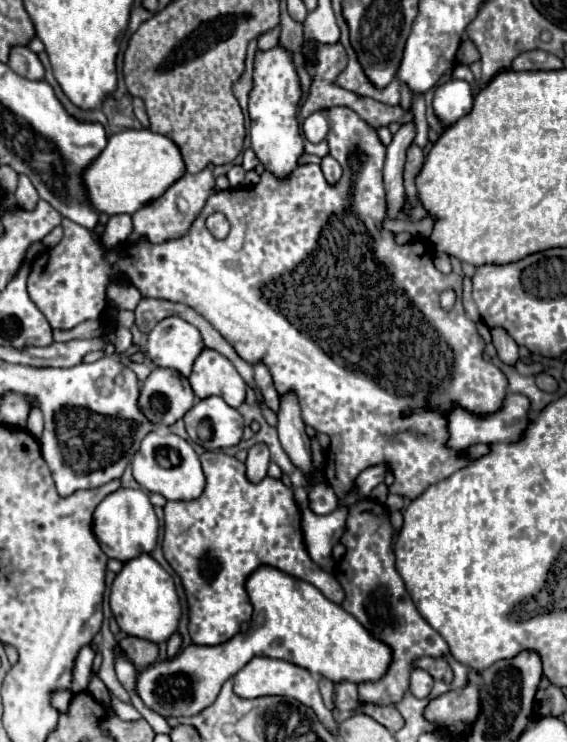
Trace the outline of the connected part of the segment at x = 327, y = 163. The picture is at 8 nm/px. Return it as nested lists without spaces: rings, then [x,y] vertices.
[[[325,156],[323,162],[321,162],[321,170],[323,170],[323,176],[329,184],[337,184],[339,178],[341,178],[341,166],[337,160],[333,160],[331,156]]]

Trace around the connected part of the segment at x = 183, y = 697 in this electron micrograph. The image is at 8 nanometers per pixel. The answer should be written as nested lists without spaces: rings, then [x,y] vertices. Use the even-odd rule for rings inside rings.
[[[261,566],[247,580],[247,594],[255,610],[245,634],[237,634],[219,646],[189,644],[175,658],[155,662],[137,672],[135,692],[147,708],[163,718],[195,716],[215,702],[223,682],[237,674],[253,656],[287,660],[315,676],[321,674],[333,684],[377,682],[387,674],[391,648],[371,636],[349,612],[327,600],[313,584]]]

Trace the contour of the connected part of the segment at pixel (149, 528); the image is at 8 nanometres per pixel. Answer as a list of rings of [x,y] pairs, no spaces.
[[[119,488],[109,494],[93,512],[93,532],[107,554],[107,558],[115,558],[119,562],[127,562],[137,558],[139,554],[149,554],[157,544],[159,522],[155,510],[149,502],[149,496],[143,490]]]

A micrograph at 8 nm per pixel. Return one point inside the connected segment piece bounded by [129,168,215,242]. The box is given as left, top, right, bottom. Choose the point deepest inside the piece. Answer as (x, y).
(167, 217)

